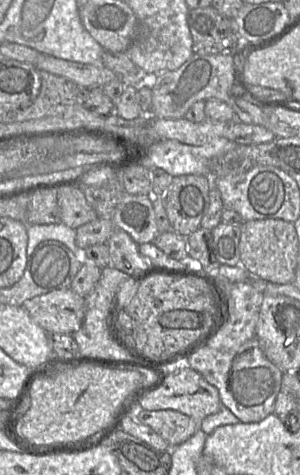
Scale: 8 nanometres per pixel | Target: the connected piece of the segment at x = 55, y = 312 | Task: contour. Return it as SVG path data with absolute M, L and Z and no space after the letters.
M71 288L33 297L22 306L49 335L72 335L80 329L85 315L85 298Z

